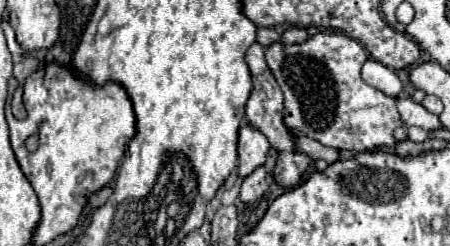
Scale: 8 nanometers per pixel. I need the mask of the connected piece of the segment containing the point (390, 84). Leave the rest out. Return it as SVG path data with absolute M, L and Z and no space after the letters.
M375 59L365 61L361 75L363 75L365 83L369 83L371 87L383 91L385 95L389 95L393 99L397 99L397 95L401 93L401 81L399 81L397 73Z

